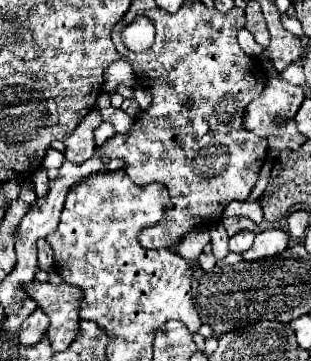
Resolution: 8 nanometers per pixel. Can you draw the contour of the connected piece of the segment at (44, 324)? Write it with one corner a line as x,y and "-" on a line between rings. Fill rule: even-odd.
36,309
36,311
22,323
20,343
22,343
22,345
34,345
34,343
40,341
40,337
46,333
48,325
50,325
50,319
46,317
46,313
42,313
42,309

